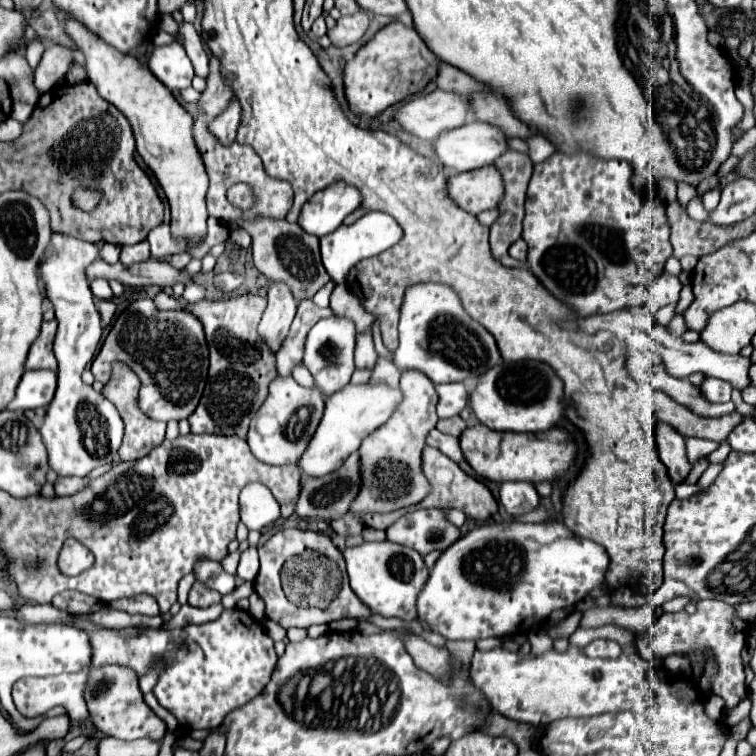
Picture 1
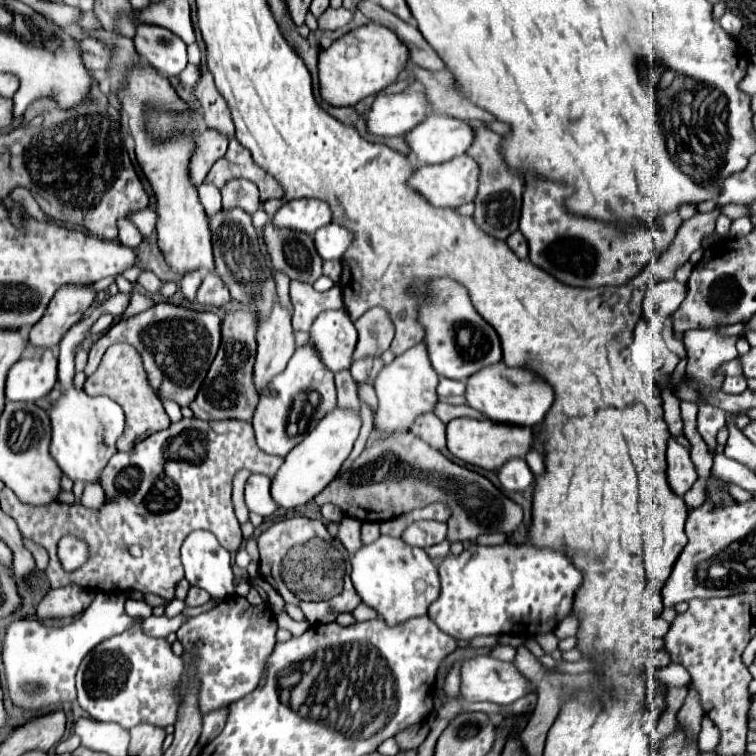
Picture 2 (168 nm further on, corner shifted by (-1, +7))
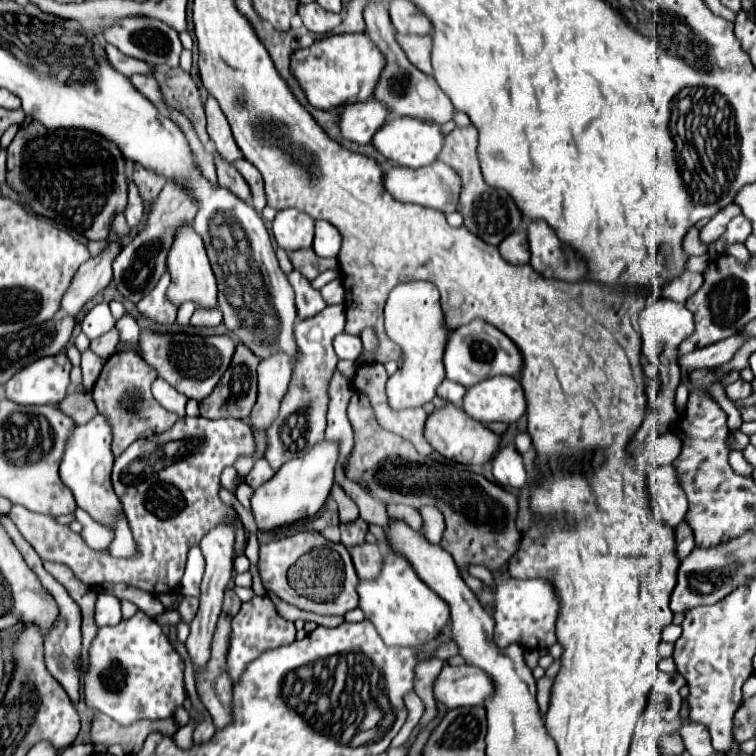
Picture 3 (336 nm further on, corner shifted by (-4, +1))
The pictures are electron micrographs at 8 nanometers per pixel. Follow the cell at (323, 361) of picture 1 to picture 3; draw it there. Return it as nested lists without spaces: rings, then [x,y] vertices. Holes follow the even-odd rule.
[[[339,333],[335,335],[333,339],[333,347],[335,347],[335,353],[339,359],[349,359],[349,361],[355,361],[359,355],[361,355],[361,339],[357,335],[349,335],[349,333]]]

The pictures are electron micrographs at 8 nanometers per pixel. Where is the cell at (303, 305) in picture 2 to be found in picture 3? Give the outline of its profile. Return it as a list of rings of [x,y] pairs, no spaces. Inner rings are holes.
[[[293,269],[293,273],[289,273],[289,283],[295,291],[295,305],[297,305],[297,319],[309,319],[315,317],[317,313],[321,313],[327,303],[323,301],[321,293],[317,289],[313,289],[311,281],[307,281],[303,275],[299,275],[299,271]]]

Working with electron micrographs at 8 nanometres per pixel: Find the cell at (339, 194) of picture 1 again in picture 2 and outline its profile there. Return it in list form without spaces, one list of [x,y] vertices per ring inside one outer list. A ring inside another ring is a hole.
[[[294,199],[284,203],[272,217],[272,225],[278,229],[296,229],[314,235],[316,229],[330,223],[330,209],[318,199]]]

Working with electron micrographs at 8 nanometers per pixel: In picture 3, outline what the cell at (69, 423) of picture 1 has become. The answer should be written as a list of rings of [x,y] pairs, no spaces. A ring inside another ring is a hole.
[[[97,413],[91,421],[73,427],[59,467],[61,479],[73,491],[77,505],[103,525],[111,525],[115,521],[115,513],[121,511],[121,503],[111,487],[111,467],[115,459],[111,453],[111,443],[113,443],[113,427],[109,423],[109,417]]]

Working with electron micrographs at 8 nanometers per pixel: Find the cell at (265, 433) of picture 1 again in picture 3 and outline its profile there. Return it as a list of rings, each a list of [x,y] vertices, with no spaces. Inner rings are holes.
[[[329,305],[319,315],[299,321],[295,325],[295,341],[299,353],[295,357],[295,369],[289,383],[289,391],[281,401],[281,409],[277,419],[267,427],[267,451],[265,459],[277,471],[289,459],[301,457],[307,453],[315,443],[319,443],[325,435],[325,415],[329,405],[329,383],[337,369],[337,355],[333,351],[333,337],[341,333],[345,327],[345,307]]]

